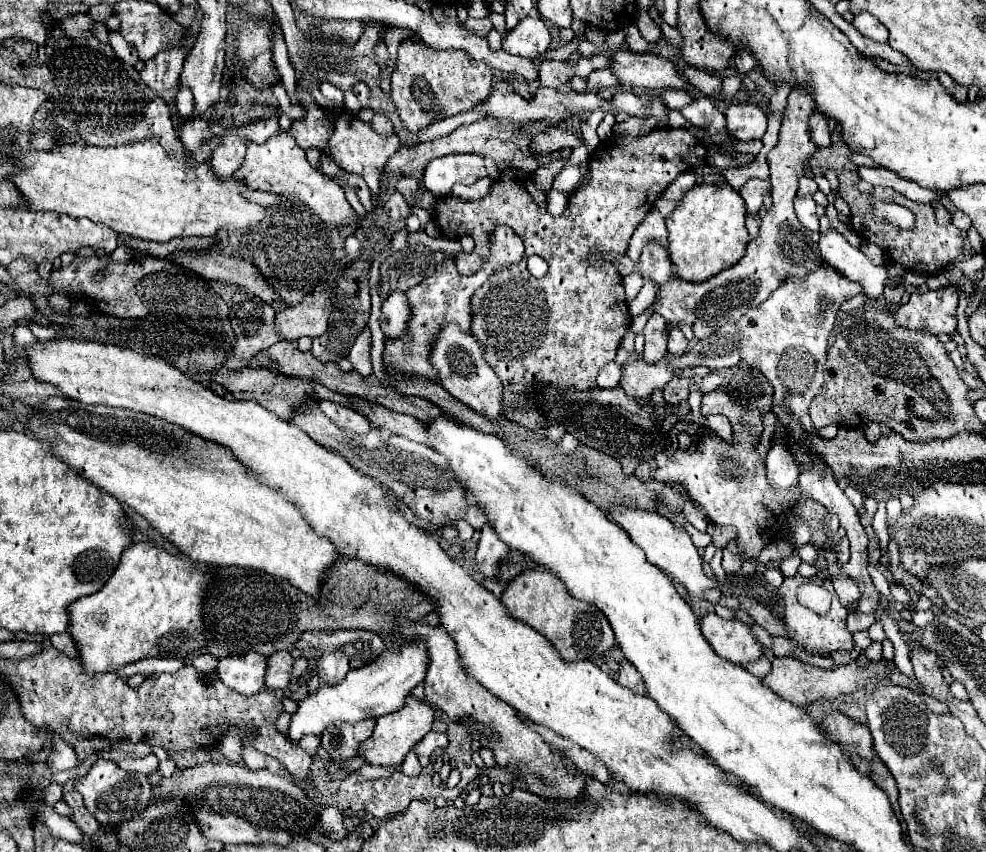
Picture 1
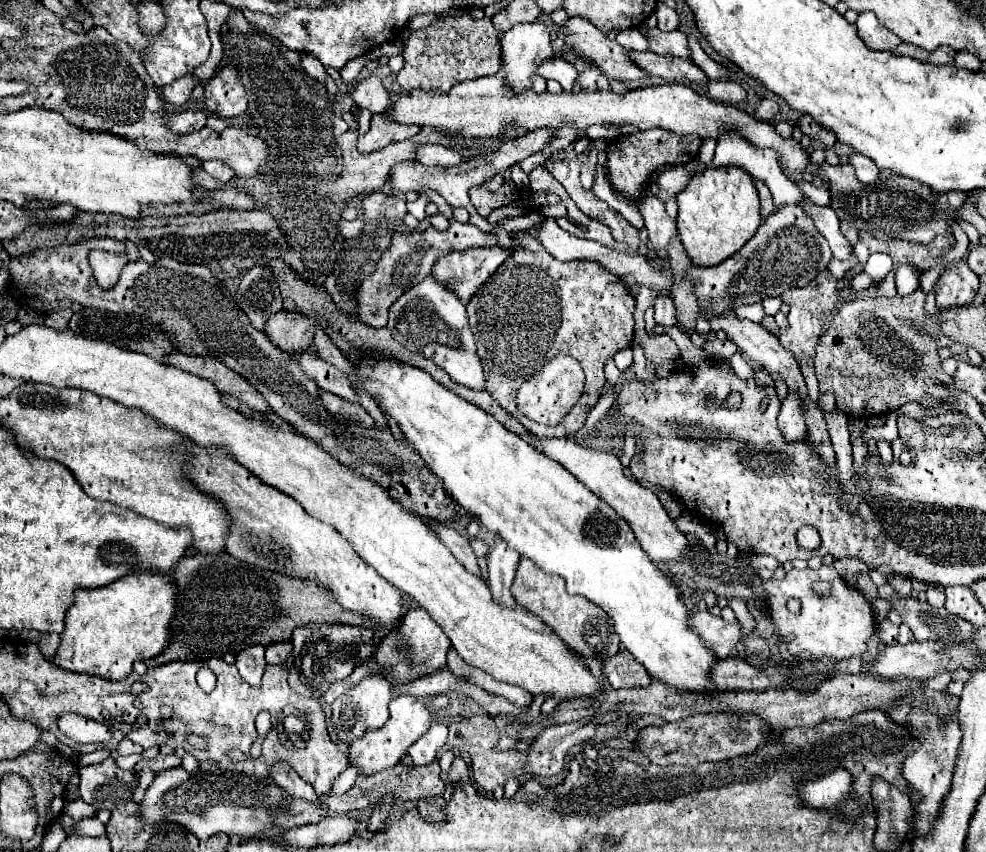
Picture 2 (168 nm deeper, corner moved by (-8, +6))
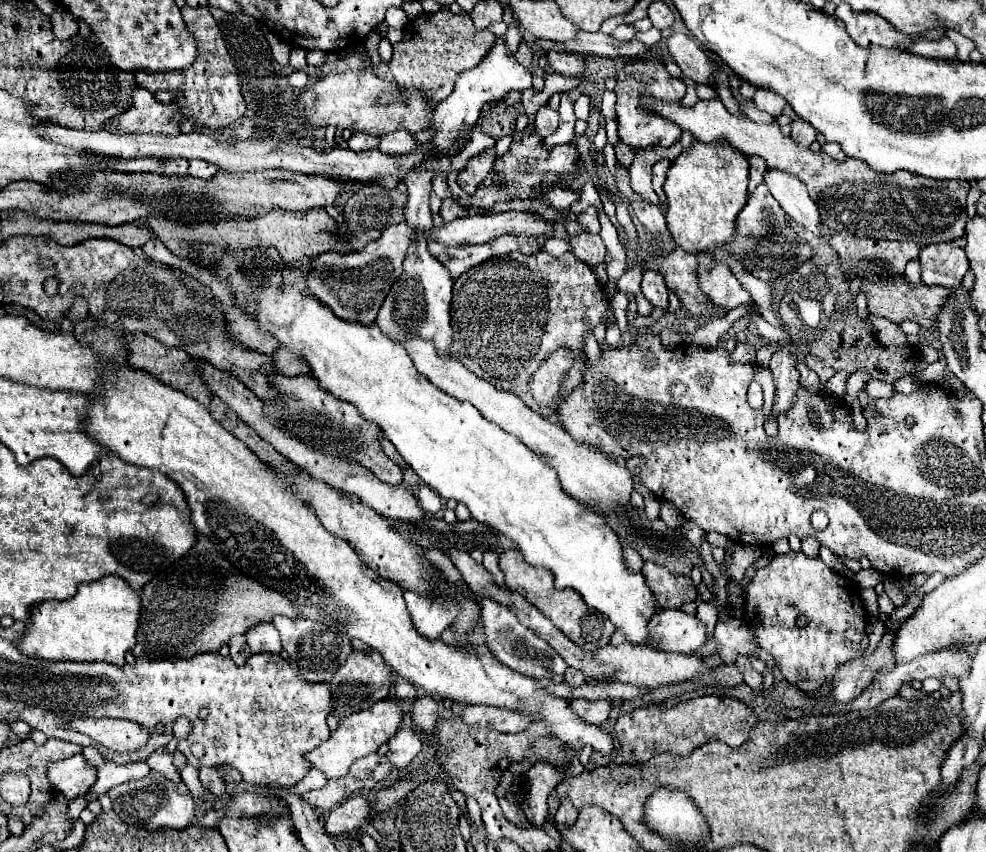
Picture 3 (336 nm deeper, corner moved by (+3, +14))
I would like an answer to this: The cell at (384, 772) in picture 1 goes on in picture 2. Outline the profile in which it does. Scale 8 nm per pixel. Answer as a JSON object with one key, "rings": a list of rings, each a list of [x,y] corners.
{"rings":[[[352,766],[346,768],[333,782],[331,793],[344,794],[344,792],[348,792],[348,790],[354,786],[356,776],[358,776],[358,772],[356,772]]]}

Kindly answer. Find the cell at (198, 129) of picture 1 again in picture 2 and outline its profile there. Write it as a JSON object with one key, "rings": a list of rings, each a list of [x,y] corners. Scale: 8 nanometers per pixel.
{"rings":[[[184,110],[168,114],[168,128],[176,134],[190,134],[206,126],[206,114],[198,110]]]}

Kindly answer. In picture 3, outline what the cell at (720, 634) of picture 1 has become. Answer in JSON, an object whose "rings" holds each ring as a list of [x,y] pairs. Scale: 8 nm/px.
{"rings":[[[661,610],[649,620],[649,632],[661,636],[661,650],[665,652],[695,652],[707,640],[705,624],[683,610]]]}

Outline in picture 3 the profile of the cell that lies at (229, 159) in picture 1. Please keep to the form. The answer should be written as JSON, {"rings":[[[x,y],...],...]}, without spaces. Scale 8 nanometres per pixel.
{"rings":[[[189,160],[189,174],[197,176],[197,178],[213,178],[215,172],[219,170],[219,166],[205,162],[205,160]]]}

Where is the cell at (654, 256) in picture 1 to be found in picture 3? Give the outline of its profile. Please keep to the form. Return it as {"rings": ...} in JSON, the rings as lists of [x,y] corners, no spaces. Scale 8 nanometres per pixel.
{"rings":[[[673,144],[669,148],[643,148],[637,150],[637,156],[629,168],[629,176],[631,176],[631,188],[649,204],[659,204],[659,196],[655,194],[655,190],[651,188],[651,166],[661,160],[661,158],[669,158],[669,154],[679,156],[681,154],[681,144]]]}

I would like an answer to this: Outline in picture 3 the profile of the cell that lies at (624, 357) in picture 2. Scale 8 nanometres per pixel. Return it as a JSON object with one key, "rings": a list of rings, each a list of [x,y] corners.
{"rings":[[[609,324],[609,326],[607,326],[605,346],[607,346],[607,348],[619,348],[619,342],[621,342],[621,336],[619,336],[619,328],[617,328],[617,324]]]}

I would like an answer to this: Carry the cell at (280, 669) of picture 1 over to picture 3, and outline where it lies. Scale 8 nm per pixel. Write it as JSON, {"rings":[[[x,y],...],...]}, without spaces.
{"rings":[[[257,624],[245,636],[247,636],[247,644],[253,654],[257,652],[279,654],[281,652],[281,638],[273,624]]]}

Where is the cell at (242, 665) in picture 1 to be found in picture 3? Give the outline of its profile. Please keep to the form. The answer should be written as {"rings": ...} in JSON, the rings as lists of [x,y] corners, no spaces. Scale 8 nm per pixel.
{"rings":[[[233,636],[229,640],[229,648],[231,648],[231,658],[237,666],[243,666],[247,662],[247,658],[251,656],[251,650],[247,646],[247,638],[245,636]]]}

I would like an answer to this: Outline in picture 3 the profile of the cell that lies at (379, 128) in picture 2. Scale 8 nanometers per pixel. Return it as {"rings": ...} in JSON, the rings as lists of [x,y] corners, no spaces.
{"rings":[[[355,132],[355,134],[347,140],[347,144],[349,144],[349,150],[353,150],[353,152],[363,152],[363,150],[377,148],[379,138],[377,138],[377,136],[371,136],[371,134],[367,134],[367,132]]]}

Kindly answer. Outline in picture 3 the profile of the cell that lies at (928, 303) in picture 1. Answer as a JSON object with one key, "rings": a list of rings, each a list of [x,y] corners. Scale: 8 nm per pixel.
{"rings":[[[965,238],[925,246],[921,250],[919,264],[923,284],[959,288],[965,272],[969,270],[969,260],[965,256]]]}

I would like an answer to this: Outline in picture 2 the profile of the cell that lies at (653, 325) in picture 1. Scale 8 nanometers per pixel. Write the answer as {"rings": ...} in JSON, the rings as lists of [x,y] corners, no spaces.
{"rings":[[[656,296],[656,302],[654,302],[654,318],[658,324],[670,328],[676,324],[676,308],[674,308],[674,302],[670,296]]]}

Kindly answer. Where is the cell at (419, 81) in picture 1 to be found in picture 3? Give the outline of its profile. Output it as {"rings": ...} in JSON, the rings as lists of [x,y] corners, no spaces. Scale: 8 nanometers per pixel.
{"rings":[[[451,10],[421,14],[419,18],[411,20],[403,32],[403,40],[393,46],[389,70],[393,76],[395,72],[409,72],[409,76],[403,76],[403,84],[429,88],[429,96],[439,102],[453,92],[459,72],[473,70],[497,42],[497,36],[489,30],[477,30],[469,14],[453,14]]]}

